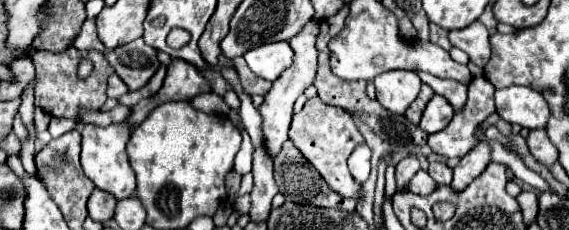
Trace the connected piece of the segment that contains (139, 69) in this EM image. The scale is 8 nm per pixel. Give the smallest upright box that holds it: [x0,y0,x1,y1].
[105,39,161,91]

